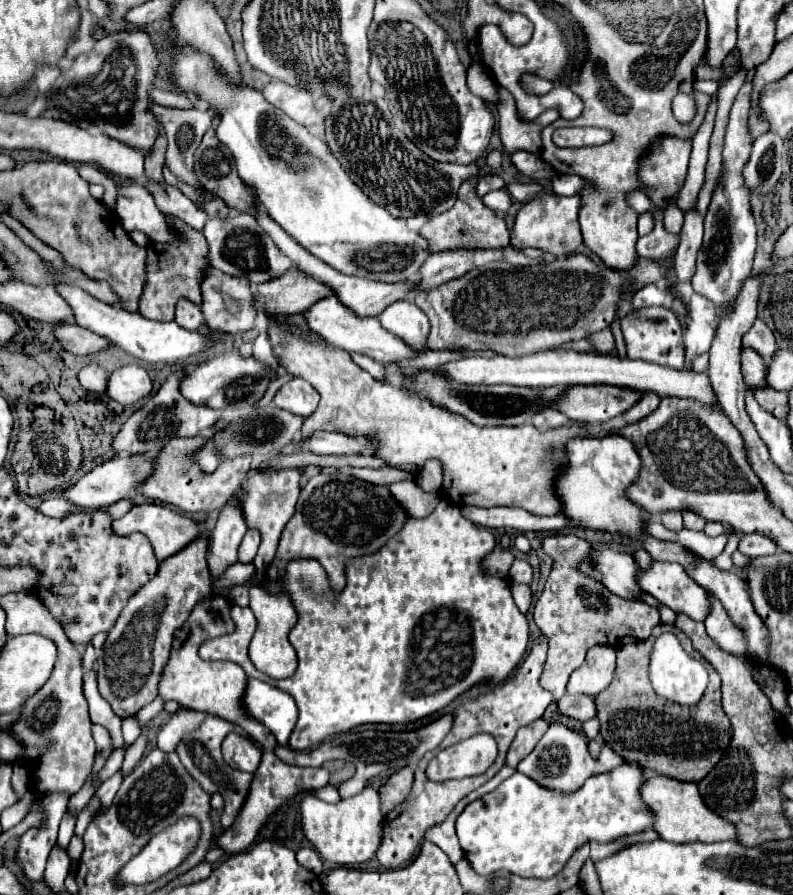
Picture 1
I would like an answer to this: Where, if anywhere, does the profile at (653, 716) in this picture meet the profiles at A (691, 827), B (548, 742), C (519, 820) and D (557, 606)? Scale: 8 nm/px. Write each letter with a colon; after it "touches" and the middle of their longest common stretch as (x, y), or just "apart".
A: touches (677, 779)
B: touches (615, 752)
C: touches (635, 763)
D: touches (639, 641)

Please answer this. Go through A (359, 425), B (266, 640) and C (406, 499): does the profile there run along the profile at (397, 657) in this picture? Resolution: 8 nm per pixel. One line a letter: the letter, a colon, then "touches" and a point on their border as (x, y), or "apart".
A: touches (451, 501)
B: touches (288, 634)
C: touches (428, 515)

